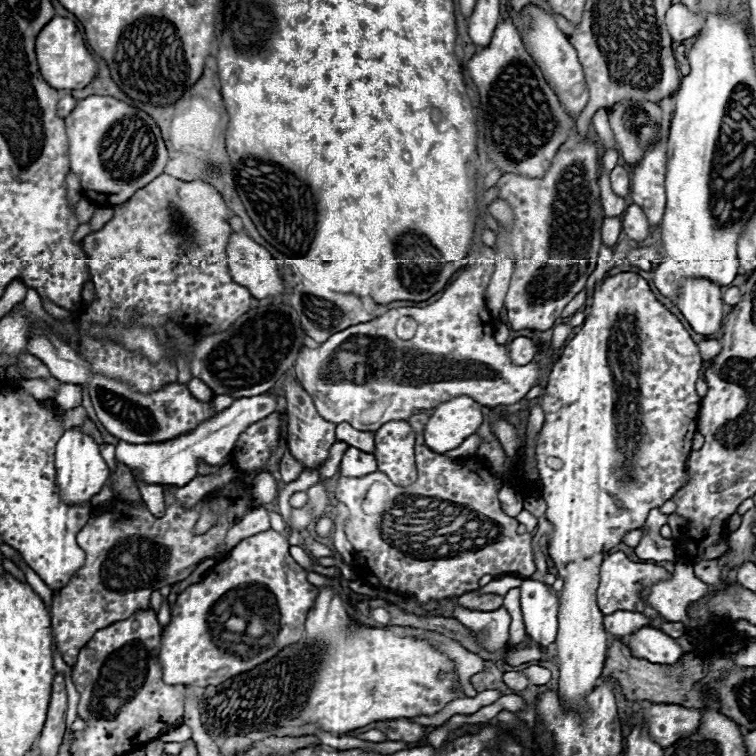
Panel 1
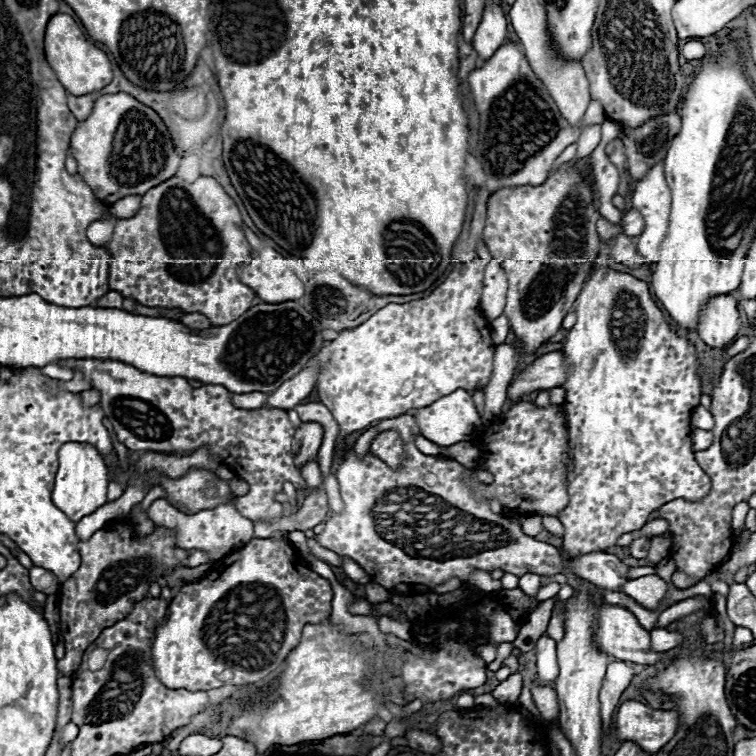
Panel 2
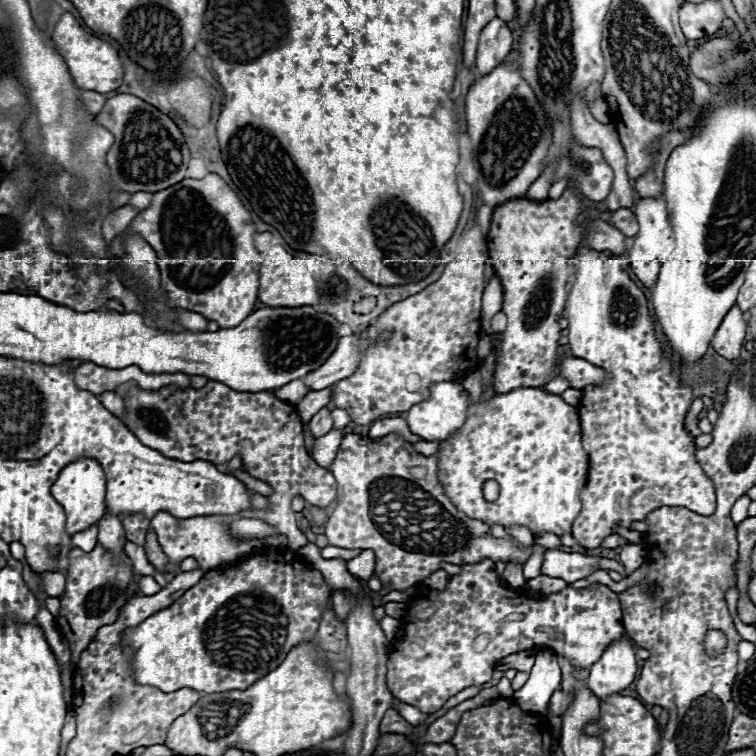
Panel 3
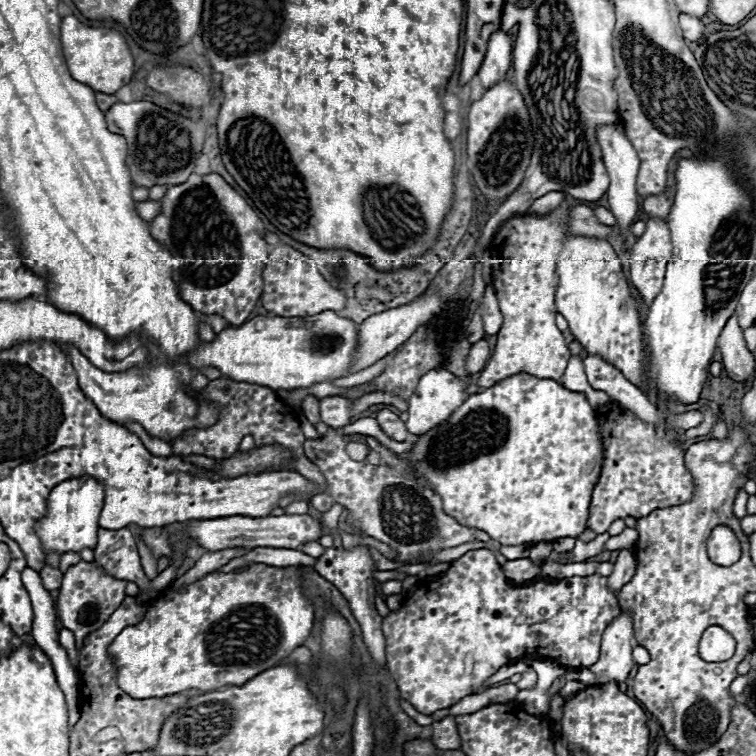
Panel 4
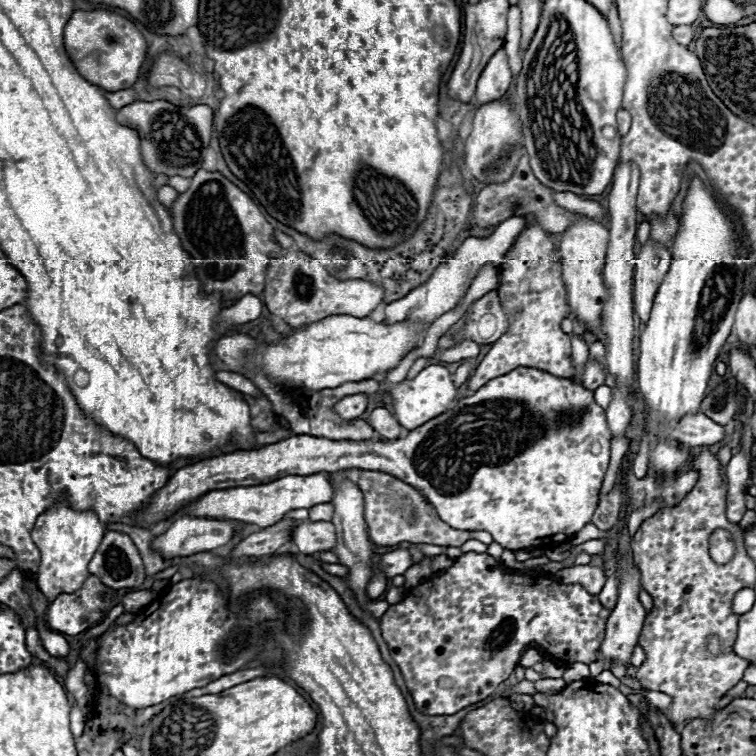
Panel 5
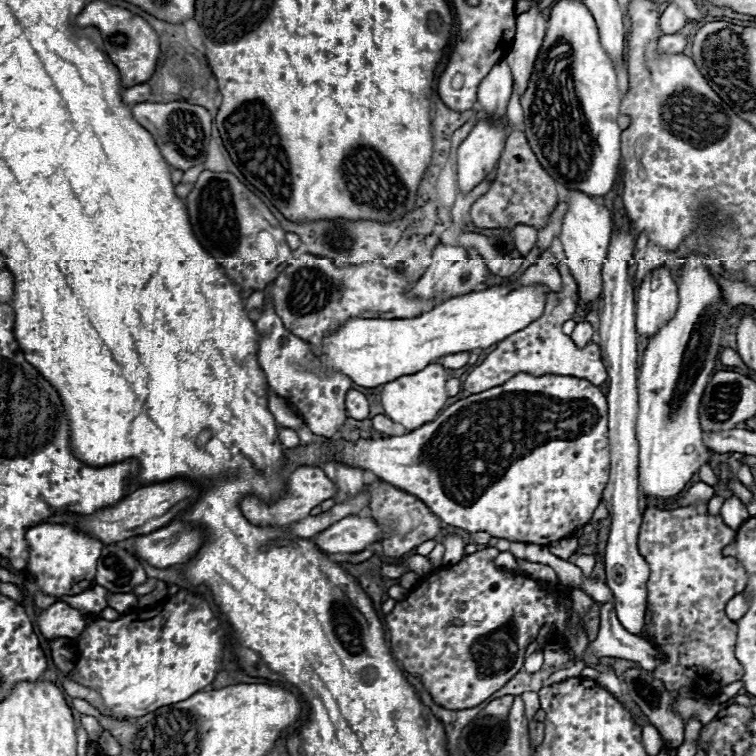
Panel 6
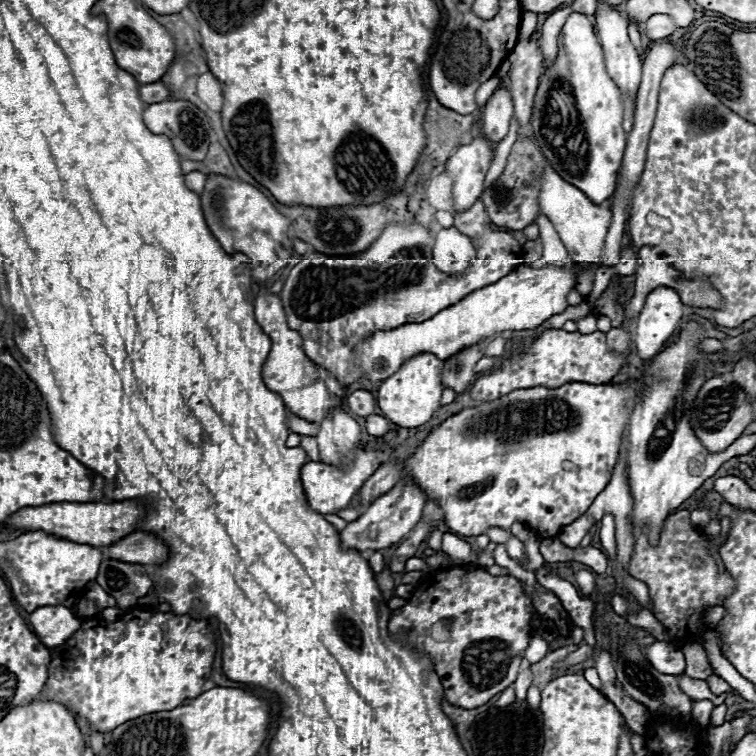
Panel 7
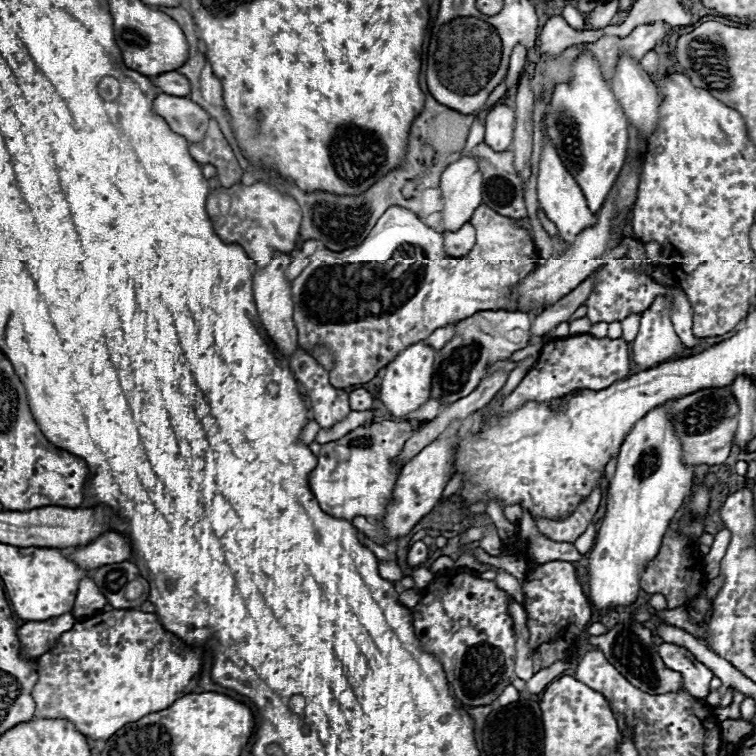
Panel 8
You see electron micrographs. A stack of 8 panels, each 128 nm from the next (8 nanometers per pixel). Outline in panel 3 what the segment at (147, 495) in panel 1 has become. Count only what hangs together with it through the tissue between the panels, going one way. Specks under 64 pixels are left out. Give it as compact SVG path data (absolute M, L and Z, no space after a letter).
M156 512L154 518L150 520L152 530L158 536L158 542L164 550L164 554L170 558L170 566L168 566L168 574L172 574L174 564L182 562L188 556L194 556L200 564L202 570L210 570L222 564L228 564L232 560L236 560L242 554L250 554L256 548L262 546L286 546L288 540L284 534L276 534L276 536L264 536L264 538L252 538L252 540L238 540L230 534L228 524L232 522L232 516L198 516L198 518L174 518L168 512Z

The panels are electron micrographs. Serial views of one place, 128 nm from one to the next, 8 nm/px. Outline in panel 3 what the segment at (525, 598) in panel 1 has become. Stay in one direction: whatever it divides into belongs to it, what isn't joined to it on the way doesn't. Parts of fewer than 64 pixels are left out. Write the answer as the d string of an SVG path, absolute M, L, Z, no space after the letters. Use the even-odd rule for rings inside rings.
M542 546L532 554L532 558L524 564L524 578L526 580L532 580L536 576L540 576L540 558L542 558ZM544 648L536 652L536 664L528 682L514 692L514 702L528 712L546 712L548 700L560 688L560 664L554 650Z

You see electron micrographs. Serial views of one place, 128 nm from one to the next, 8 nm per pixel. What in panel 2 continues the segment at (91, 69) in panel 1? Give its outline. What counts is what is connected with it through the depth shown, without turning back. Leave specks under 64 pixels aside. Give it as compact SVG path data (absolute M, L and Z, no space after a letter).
M56 14L50 18L50 22L46 26L46 34L44 34L44 52L46 52L46 60L48 60L50 68L58 76L58 82L68 92L88 90L88 94L90 94L94 90L104 88L112 80L112 66L110 66L108 56L86 40L80 26L68 14Z

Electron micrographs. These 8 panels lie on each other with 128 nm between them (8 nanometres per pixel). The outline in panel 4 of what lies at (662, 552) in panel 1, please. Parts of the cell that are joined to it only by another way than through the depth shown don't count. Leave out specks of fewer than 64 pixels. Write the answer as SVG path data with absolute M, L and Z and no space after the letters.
M622 550L616 564L614 564L612 576L608 576L608 588L612 592L618 592L624 584L628 584L632 580L634 572L636 572L636 554L634 554L634 550Z

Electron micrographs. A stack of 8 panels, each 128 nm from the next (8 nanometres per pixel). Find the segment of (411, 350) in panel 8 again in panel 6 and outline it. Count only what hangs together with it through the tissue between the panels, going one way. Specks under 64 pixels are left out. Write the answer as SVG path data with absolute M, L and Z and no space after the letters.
M428 364L420 372L406 374L392 382L386 382L384 390L382 390L382 406L384 406L386 416L392 422L402 424L408 430L416 430L416 428L424 426L426 422L432 422L432 418L436 418L440 414L440 410L444 408L444 404L448 400L446 382L448 382L448 374L442 364Z

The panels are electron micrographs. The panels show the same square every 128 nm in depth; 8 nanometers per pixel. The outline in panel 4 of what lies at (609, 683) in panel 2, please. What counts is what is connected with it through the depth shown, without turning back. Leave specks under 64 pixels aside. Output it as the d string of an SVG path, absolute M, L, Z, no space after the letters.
M622 612L622 614L606 628L606 632L604 632L604 636L602 636L602 652L600 652L600 660L598 660L596 664L590 666L592 674L596 674L594 686L598 686L598 684L608 684L608 682L616 682L616 684L626 682L630 670L632 670L634 664L636 664L636 662L632 660L632 650L634 650L636 646L638 646L638 642L636 642L636 638L634 638L632 618L630 618L626 612Z

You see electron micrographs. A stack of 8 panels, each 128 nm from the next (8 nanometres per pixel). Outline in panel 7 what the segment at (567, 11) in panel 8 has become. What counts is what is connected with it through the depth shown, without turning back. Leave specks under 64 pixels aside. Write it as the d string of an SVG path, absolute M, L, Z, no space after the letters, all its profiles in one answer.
M572 12L560 32L558 56L540 76L530 128L554 172L580 188L594 204L610 198L616 188L626 146L622 110L620 90L606 72L594 26L588 16Z

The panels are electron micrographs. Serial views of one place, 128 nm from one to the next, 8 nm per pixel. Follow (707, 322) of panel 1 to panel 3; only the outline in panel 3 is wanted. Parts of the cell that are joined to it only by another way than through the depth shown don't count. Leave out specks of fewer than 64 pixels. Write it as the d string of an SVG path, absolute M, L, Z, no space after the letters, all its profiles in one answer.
M734 304L726 316L722 318L710 346L724 358L734 360L740 356L742 344L746 340L746 322L742 318L742 310Z

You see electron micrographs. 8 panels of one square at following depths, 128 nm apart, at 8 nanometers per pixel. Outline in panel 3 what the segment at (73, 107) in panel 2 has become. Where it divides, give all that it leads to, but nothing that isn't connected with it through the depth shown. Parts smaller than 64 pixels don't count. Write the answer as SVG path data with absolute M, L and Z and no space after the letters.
M84 90L80 94L80 100L82 104L86 106L86 112L88 114L98 114L106 102L106 96L104 94L98 94L98 92L90 92L90 90Z

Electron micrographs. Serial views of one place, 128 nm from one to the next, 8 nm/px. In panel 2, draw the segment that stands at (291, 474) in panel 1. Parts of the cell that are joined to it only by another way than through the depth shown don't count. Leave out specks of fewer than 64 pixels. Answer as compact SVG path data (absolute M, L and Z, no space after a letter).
M302 422L294 434L294 444L298 446L294 466L302 468L318 458L318 448L322 442L322 426L318 422Z

